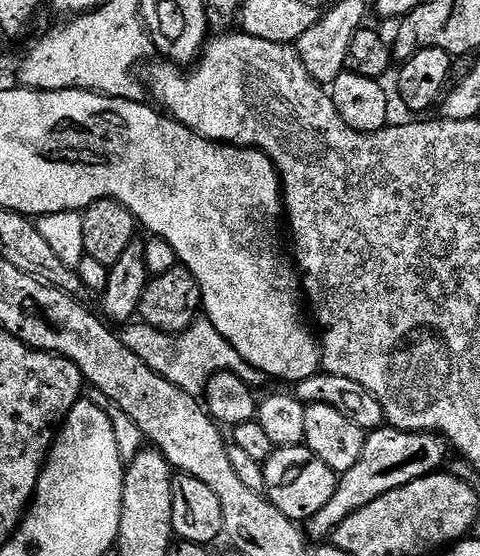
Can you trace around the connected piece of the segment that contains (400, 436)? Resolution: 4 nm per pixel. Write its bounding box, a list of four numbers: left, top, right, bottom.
[295,372,449,535]

